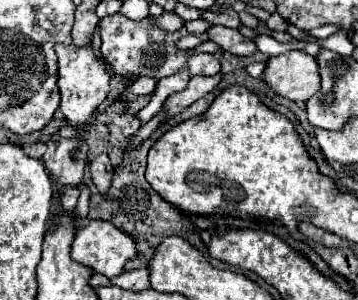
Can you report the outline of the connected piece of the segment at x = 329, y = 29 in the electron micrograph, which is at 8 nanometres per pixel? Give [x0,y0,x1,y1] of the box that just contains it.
[306,24,340,38]

